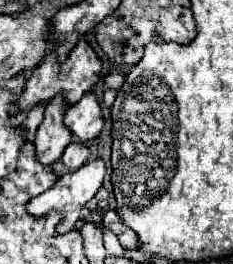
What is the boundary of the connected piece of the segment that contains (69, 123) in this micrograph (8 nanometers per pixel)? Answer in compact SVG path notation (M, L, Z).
M87 92L75 106L69 106L65 110L63 124L81 142L91 142L93 138L97 138L103 128L103 116L95 94Z

